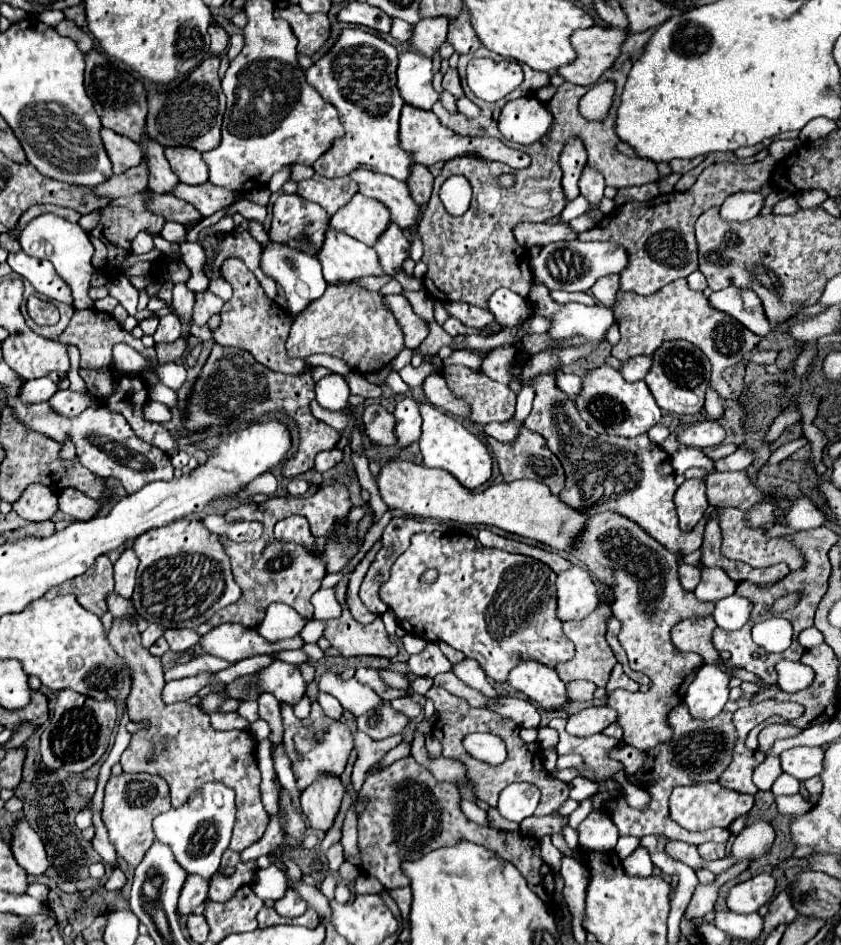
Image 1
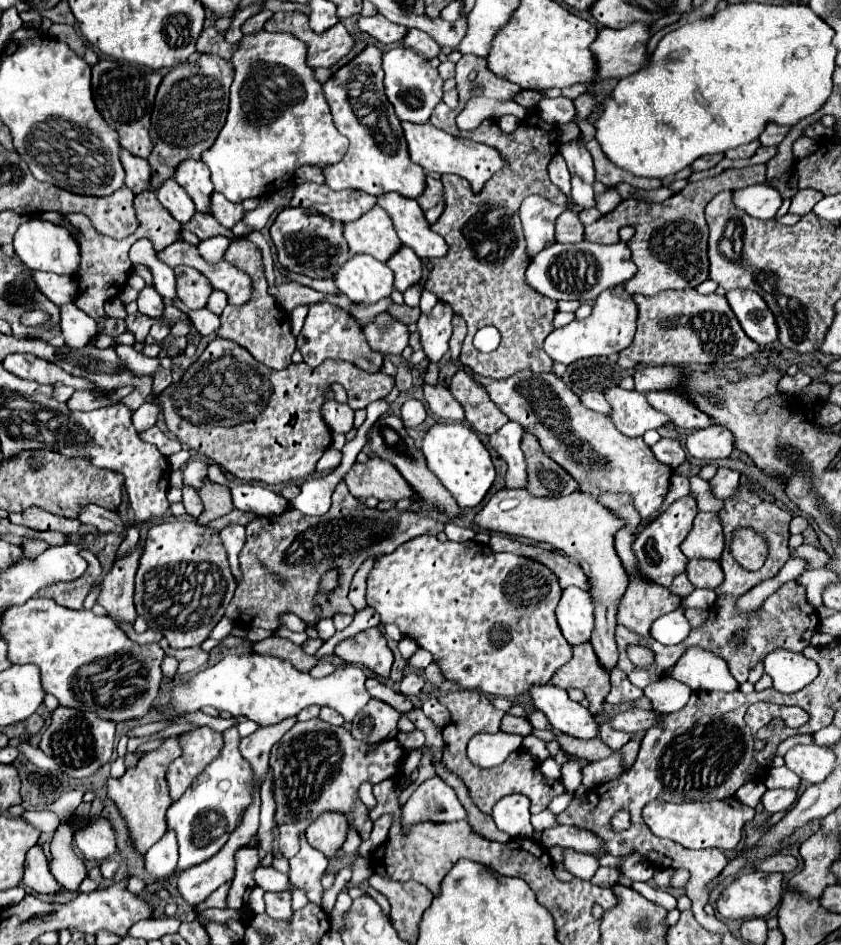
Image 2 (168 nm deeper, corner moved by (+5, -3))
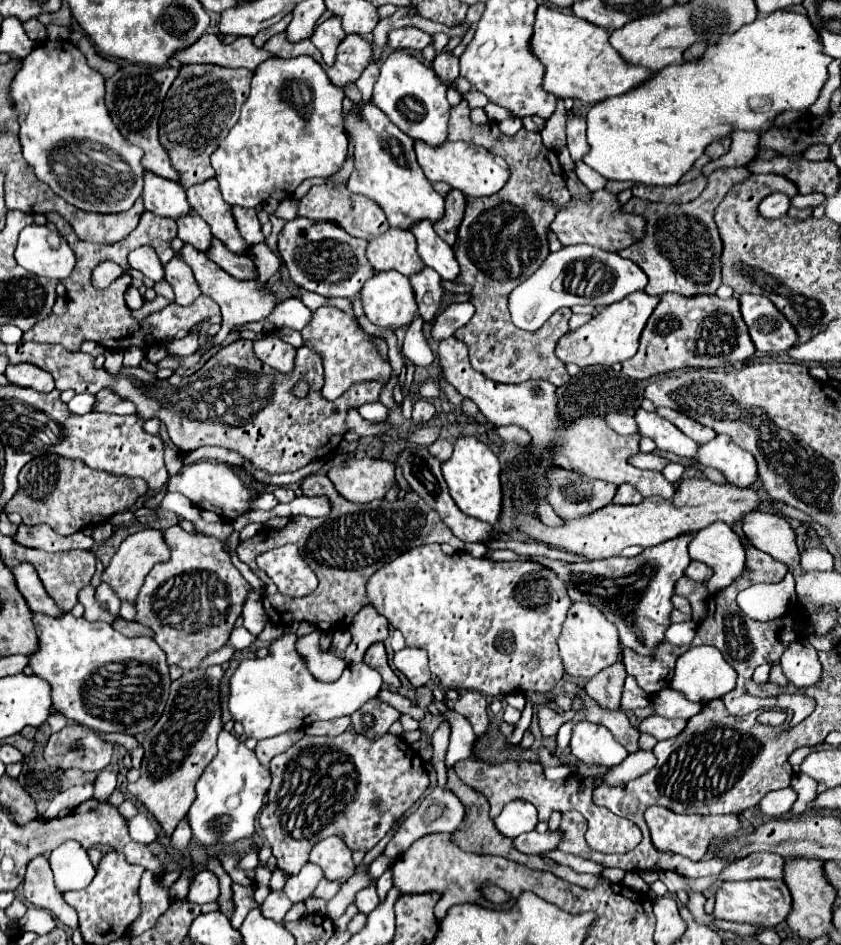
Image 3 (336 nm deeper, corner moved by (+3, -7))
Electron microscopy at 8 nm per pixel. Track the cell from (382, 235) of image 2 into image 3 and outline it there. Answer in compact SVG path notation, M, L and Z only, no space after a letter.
M388 229L384 235L370 239L366 255L376 271L398 271L410 277L424 269L416 251L416 237L410 231Z

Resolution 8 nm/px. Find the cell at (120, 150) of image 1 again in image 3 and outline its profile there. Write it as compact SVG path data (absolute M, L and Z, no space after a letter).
M146 171L144 175L142 199L144 199L146 211L152 211L158 217L180 219L184 215L194 213L194 209L186 201L186 189L180 183L160 179L150 171Z

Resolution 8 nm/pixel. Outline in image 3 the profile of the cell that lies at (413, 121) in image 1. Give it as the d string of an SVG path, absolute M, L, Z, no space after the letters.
M448 141L448 143L444 143L444 147L424 147L424 143L416 143L414 149L418 155L418 163L420 163L424 175L428 177L428 181L432 181L432 183L444 181L452 189L462 191L466 197L490 197L490 195L498 193L510 177L510 169L502 157L486 151L484 147L472 145L472 143Z

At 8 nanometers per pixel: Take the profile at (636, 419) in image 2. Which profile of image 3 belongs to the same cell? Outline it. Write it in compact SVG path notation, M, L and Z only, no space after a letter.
M640 409L636 413L636 423L640 427L640 435L654 439L660 451L674 453L680 457L692 457L692 459L698 455L698 445L692 439L688 439L682 431L678 431L678 427L658 417L656 413L648 413Z

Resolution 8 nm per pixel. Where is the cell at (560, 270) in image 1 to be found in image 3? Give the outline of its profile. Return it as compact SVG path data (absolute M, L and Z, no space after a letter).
M590 245L562 247L558 253L550 253L540 271L528 277L510 295L510 313L518 329L538 331L554 311L560 307L594 305L606 307L624 299L634 291L642 291L648 285L646 273L632 261Z

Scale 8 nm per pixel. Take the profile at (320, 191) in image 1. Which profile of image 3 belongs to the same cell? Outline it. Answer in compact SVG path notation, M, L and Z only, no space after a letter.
M326 183L326 185L312 187L308 191L308 195L302 197L298 215L306 217L306 219L314 219L314 221L332 221L338 227L342 227L348 235L358 237L358 239L366 239L366 241L370 241L370 239L374 239L390 229L382 207L364 195L350 193L346 189L346 183L338 183L338 185Z

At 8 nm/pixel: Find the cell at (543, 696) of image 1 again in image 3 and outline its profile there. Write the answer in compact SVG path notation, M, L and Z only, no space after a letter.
M590 721L574 725L570 747L572 755L588 767L600 765L612 769L628 757L628 751L612 737L608 729L604 729L604 725L594 725Z

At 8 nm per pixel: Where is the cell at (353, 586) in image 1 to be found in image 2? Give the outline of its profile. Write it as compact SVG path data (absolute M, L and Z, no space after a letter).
M344 481L336 485L332 494L332 507L322 517L310 517L294 507L288 507L282 515L256 517L246 525L246 545L240 551L242 579L236 585L236 593L226 609L226 617L244 629L276 629L278 613L294 613L302 621L316 619L312 601L318 591L318 581L326 569L340 567L340 587L330 595L320 597L322 617L332 617L336 611L354 615L356 609L348 601L350 579L366 557L380 557L392 553L398 545L430 533L436 535L444 525L412 511L378 511L368 509L354 499Z

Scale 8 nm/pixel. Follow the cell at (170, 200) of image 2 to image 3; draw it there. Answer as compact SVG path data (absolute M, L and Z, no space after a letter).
M188 215L184 219L178 219L178 237L198 249L200 253L208 253L212 247L212 233L208 223L200 215Z

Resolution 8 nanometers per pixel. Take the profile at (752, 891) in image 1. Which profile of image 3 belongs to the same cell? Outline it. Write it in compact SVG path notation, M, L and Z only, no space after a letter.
M752 879L752 881L726 881L716 891L716 907L712 917L736 923L754 923L762 927L776 927L786 921L792 911L792 895L782 879Z

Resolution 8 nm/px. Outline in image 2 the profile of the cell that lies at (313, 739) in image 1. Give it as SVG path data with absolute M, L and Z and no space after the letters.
M310 719L310 729L290 729L276 745L270 757L270 767L276 777L276 789L274 789L274 799L276 799L276 825L278 825L278 847L286 859L298 853L300 843L298 843L298 833L304 831L310 825L310 819L316 819L322 811L354 811L354 821L352 825L358 829L362 839L370 837L372 831L372 821L368 817L368 807L360 803L358 799L358 787L364 781L370 783L380 783L382 779L390 779L400 773L400 763L404 757L404 749L400 747L398 741L388 739L376 747L374 753L368 753L368 745L362 741L356 741L350 731L344 727L334 727L322 719Z

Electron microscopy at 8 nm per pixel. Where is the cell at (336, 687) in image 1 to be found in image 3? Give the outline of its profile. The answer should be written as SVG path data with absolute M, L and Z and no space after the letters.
M282 635L272 641L264 659L242 661L230 681L230 713L234 721L244 725L244 733L254 739L268 739L290 729L308 727L320 719L336 719L352 715L368 699L376 697L382 687L382 677L368 663L348 665L342 677L334 683L324 683L312 677L304 661L294 649L296 635Z

